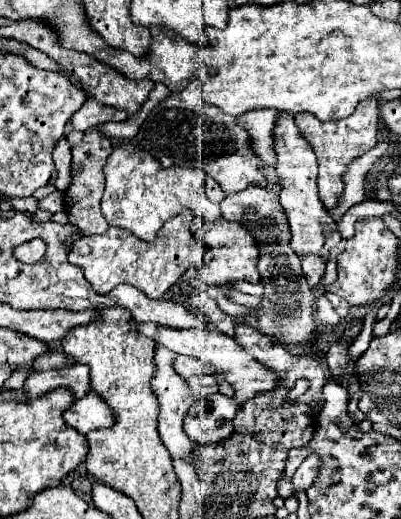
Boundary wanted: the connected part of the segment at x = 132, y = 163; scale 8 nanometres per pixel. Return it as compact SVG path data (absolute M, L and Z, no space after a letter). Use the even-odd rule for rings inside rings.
M120 145L110 153L104 175L106 191L102 197L102 213L106 221L114 227L128 229L142 241L154 241L162 225L182 209L192 209L194 215L200 215L206 221L222 217L220 205L214 205L206 197L206 173L202 169L164 169L158 159L150 157L150 153L132 145Z

